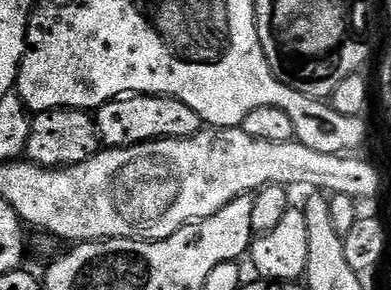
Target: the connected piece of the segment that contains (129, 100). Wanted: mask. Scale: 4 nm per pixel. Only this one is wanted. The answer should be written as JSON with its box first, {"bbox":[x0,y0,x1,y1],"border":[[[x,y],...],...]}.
{"bbox":[96,94,203,148],"border":[[[132,94],[113,98],[96,111],[98,137],[106,148],[135,146],[157,138],[190,138],[203,129],[203,122],[188,104],[175,98],[163,98],[161,94]]]}

